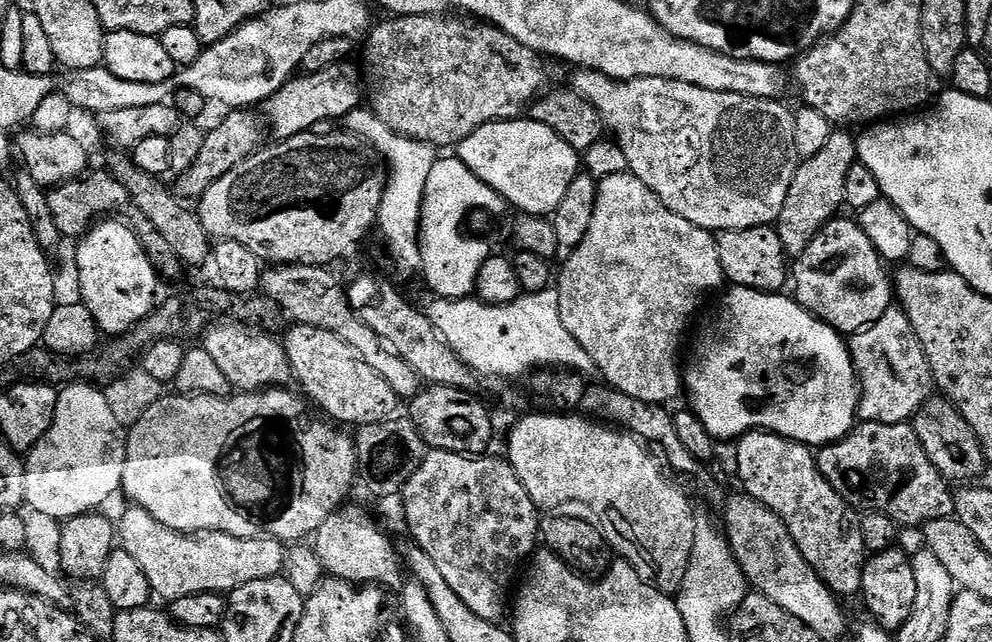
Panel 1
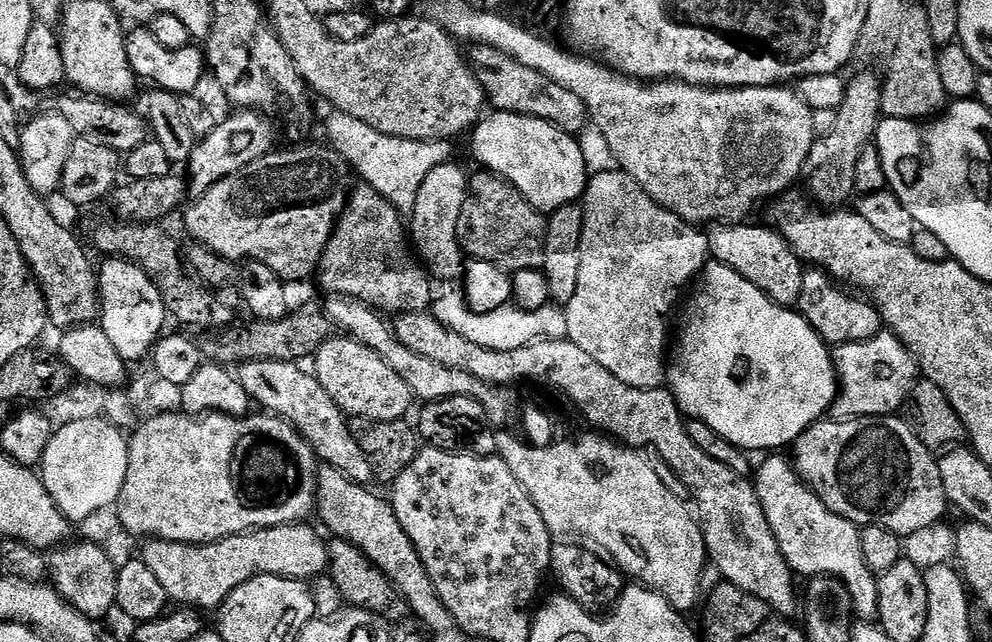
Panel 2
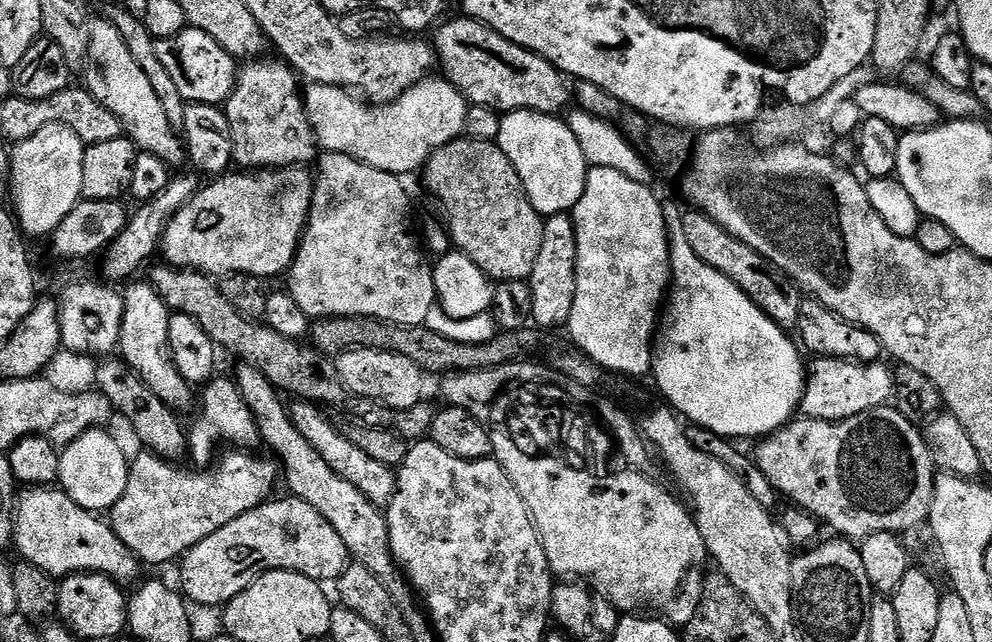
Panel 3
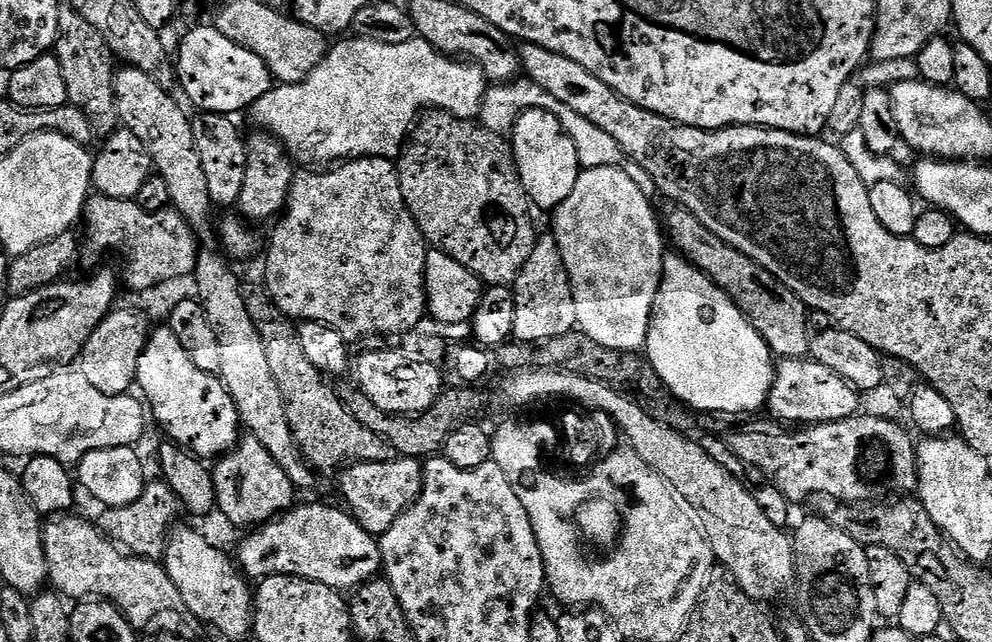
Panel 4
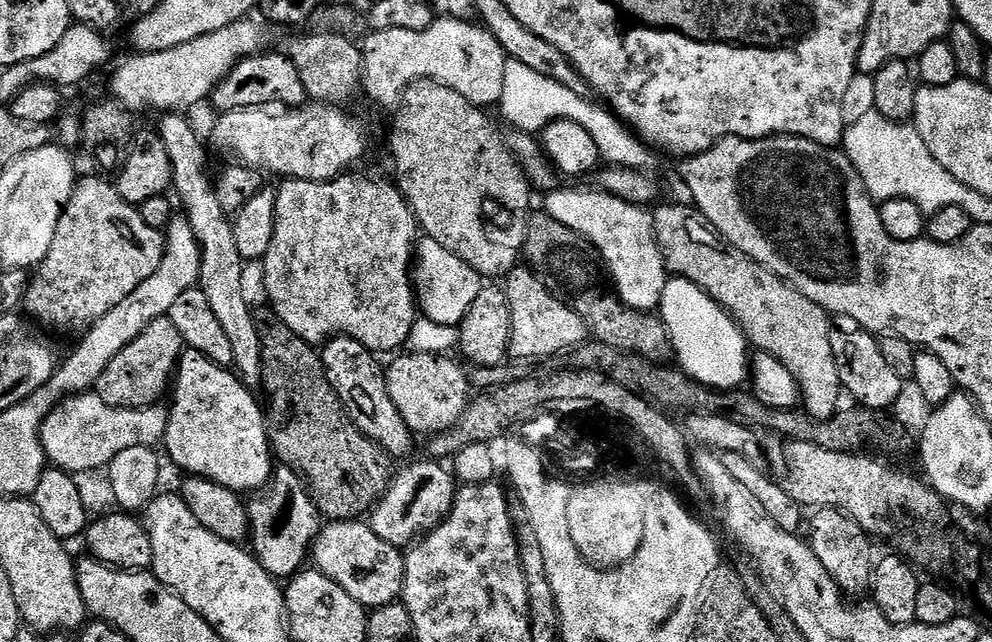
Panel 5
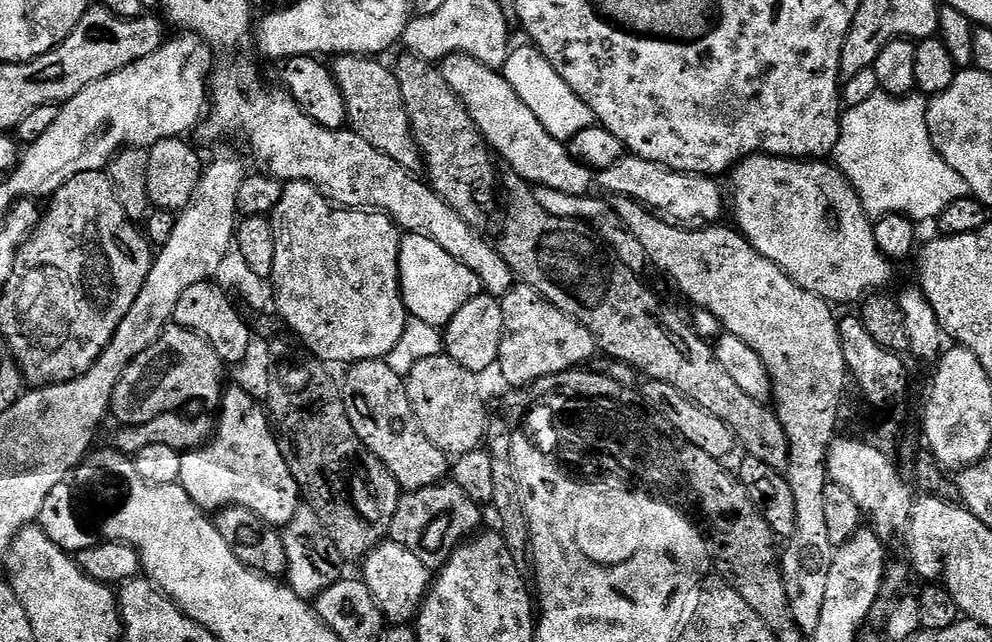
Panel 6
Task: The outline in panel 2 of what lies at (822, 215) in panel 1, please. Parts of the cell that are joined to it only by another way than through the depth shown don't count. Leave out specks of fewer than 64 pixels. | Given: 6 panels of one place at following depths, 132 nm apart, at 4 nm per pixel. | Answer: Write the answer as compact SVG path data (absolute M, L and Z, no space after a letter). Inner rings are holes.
M864 72L847 81L844 101L836 110L834 130L813 142L813 149L806 158L803 170L803 179L808 179L807 191L817 205L844 206L848 199L853 199L856 192L854 173L858 167L858 158L862 155L862 150L873 143L876 128L882 119L881 106L882 80L879 75L871 76Z

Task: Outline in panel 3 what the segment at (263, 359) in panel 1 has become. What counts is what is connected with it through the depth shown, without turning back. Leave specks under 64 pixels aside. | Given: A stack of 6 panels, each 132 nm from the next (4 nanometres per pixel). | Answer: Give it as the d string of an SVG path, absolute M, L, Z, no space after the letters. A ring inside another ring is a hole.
M296 400L290 411L294 426L298 426L298 434L302 434L302 438L306 438L306 442L310 442L314 450L318 450L318 458L322 458L322 462L326 462L326 466L330 466L334 474L346 478L350 486L362 490L362 494L366 494L366 498L370 498L370 502L377 506L387 506L391 502L396 493L397 469L393 465L377 462L370 458L370 454L358 450L358 446L354 446L354 442L349 440L343 431L339 432L328 421L329 413L321 405L312 404L309 400Z

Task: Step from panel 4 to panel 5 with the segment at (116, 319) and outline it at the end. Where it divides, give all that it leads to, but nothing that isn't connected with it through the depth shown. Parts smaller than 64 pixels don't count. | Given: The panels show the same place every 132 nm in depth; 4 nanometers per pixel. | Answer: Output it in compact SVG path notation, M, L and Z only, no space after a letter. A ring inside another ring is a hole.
M167 316L158 318L150 322L150 326L146 326L146 330L142 330L142 334L138 334L138 338L134 338L124 350L118 350L118 354L114 354L110 366L106 366L106 370L102 370L102 378L98 378L94 389L95 395L100 396L102 402L106 402L106 406L111 408L150 408L159 405L163 401L160 399L163 396L165 399L173 383L180 355L185 350L186 345L182 334L178 334L178 326L174 326L174 322L170 322Z

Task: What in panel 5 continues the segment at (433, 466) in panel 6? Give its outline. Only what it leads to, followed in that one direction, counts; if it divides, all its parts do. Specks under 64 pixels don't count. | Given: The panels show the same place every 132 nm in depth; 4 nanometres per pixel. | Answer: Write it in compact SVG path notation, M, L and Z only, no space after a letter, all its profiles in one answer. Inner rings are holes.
M334 336L323 345L320 352L320 361L324 363L324 375L327 376L330 386L338 394L346 414L354 422L354 426L363 436L369 436L379 448L384 449L389 456L399 458L408 456L412 452L414 433L406 426L402 414L386 390L384 381L385 369L380 368L372 349L362 346L349 336Z

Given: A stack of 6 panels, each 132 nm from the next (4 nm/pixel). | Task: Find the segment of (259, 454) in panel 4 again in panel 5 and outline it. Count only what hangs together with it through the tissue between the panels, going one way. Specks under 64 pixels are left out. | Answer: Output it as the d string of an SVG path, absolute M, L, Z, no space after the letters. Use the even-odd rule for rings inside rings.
M277 467L272 479L247 501L246 507L250 525L250 548L260 565L274 578L295 576L305 567L312 544L322 527L320 511L316 509L316 503L304 489L302 481L294 474L294 470Z

